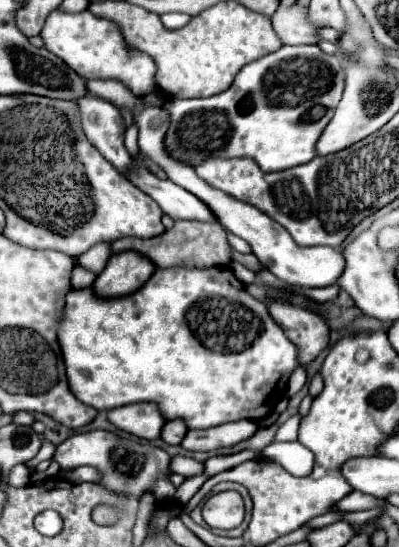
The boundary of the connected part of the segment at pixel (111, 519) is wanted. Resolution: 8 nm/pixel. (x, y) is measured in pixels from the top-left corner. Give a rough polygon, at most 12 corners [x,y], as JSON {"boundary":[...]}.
{"boundary":[[98,506],[92,518],[96,524],[114,524],[118,512],[108,506]]}

